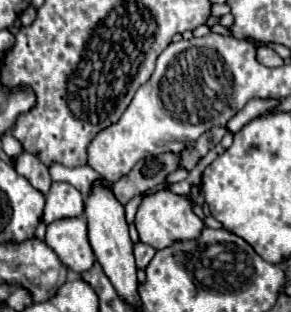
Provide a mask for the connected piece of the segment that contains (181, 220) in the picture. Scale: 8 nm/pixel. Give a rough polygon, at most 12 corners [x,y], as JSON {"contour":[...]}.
{"contour":[[162,190],[136,214],[142,242],[162,250],[204,224],[188,198]]}

